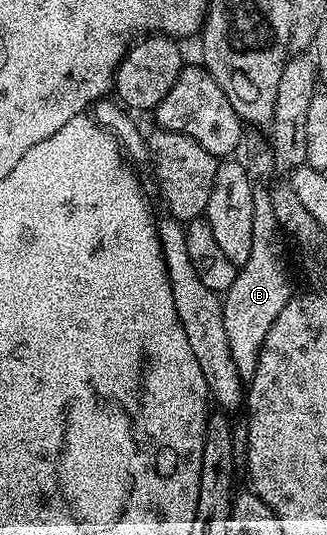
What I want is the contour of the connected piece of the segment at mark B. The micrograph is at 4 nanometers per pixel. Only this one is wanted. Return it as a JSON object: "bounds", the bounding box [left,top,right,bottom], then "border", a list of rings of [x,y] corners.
{"bounds":[222,134,294,382],"border":[[[258,134],[243,135],[234,153],[235,159],[247,172],[250,179],[254,203],[253,245],[246,263],[237,269],[237,276],[222,296],[223,321],[230,352],[239,376],[246,382],[256,373],[261,347],[269,333],[274,319],[291,300],[294,289],[290,284],[286,256],[284,254],[284,234],[280,228],[270,200],[270,183],[275,179],[276,159],[269,141]]]}

